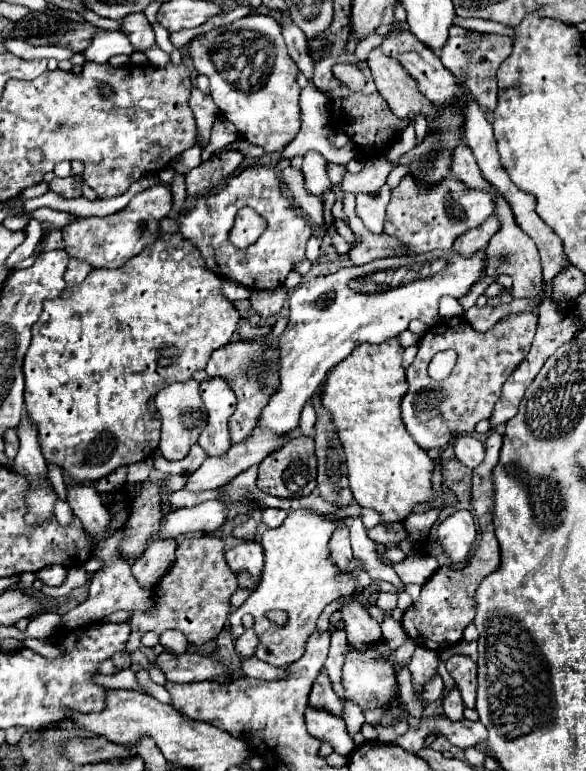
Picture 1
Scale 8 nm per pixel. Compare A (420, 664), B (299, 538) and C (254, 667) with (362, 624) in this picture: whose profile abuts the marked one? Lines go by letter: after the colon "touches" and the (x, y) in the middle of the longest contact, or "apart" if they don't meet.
A: apart
B: touches (343, 594)
C: apart

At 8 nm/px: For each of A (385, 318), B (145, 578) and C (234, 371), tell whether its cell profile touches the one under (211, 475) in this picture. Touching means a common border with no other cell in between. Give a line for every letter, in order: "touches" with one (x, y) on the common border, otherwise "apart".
A: touches (271, 432)
B: apart
C: touches (246, 437)

